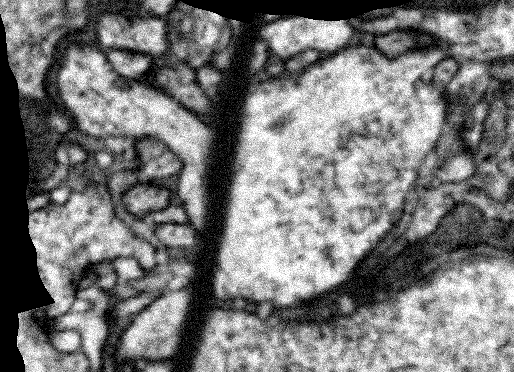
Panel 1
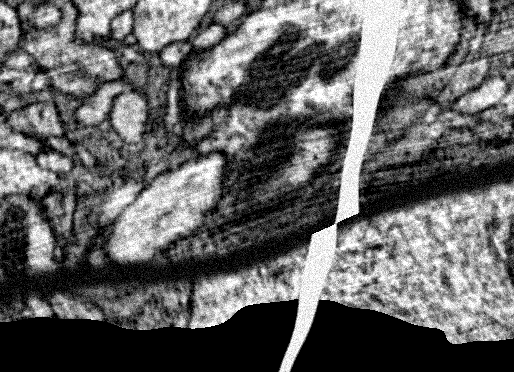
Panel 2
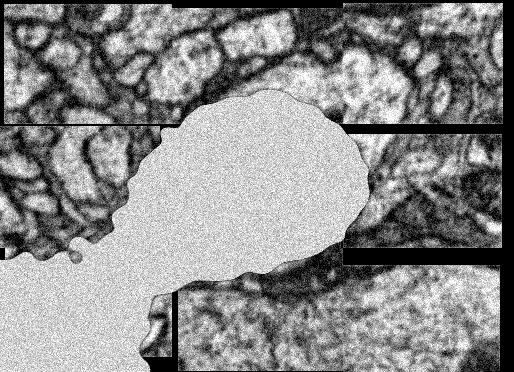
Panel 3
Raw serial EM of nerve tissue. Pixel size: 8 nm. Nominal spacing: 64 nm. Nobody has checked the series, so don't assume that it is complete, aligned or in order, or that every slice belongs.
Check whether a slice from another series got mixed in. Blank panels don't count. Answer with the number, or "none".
none

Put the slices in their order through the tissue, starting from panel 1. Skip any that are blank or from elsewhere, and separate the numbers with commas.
1, 3, 2

